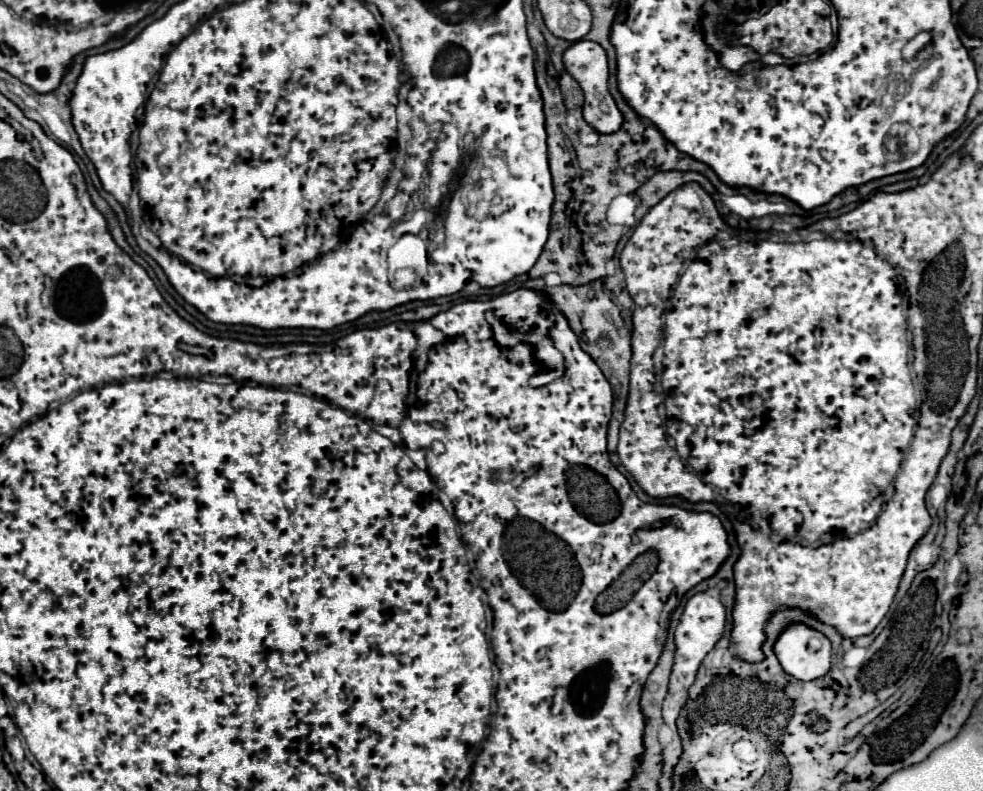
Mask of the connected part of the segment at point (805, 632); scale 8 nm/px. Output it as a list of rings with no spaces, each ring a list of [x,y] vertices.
[[[791,622],[773,644],[781,668],[797,680],[815,680],[831,668],[831,642],[805,622]]]

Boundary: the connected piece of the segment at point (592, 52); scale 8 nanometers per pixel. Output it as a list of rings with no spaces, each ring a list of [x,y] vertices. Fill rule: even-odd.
[[[573,42],[565,54],[563,54],[563,64],[565,70],[579,82],[579,86],[583,88],[584,104],[583,117],[587,120],[587,124],[591,124],[597,132],[601,134],[611,134],[617,132],[621,128],[623,122],[623,114],[619,112],[619,108],[615,106],[615,100],[611,98],[608,90],[608,58],[605,50],[595,44],[595,42]]]

